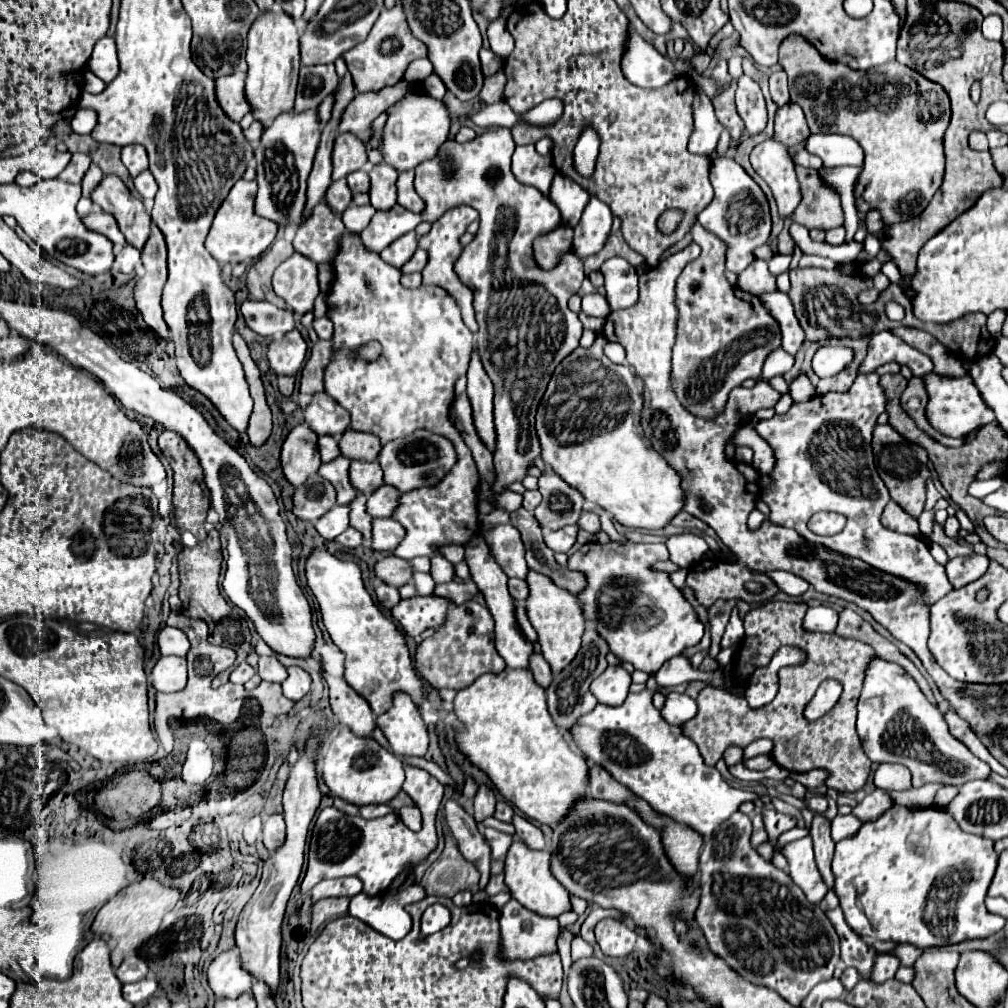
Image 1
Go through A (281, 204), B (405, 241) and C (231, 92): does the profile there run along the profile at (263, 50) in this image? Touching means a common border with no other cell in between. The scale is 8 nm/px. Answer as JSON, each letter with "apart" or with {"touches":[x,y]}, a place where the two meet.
{"A":{"touches":[278,116]},"B":"apart","C":{"touches":[244,93]}}

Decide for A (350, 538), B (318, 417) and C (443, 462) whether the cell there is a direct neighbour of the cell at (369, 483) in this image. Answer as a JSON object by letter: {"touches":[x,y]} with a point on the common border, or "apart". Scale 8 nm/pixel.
{"A":"apart","B":"apart","C":{"touches":[382,471]}}

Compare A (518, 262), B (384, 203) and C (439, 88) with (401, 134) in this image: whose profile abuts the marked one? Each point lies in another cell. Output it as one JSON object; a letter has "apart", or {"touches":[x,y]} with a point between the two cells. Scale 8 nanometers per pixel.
{"A":{"touches":[433,157]},"B":{"touches":[390,165]},"C":{"touches":[429,95]}}

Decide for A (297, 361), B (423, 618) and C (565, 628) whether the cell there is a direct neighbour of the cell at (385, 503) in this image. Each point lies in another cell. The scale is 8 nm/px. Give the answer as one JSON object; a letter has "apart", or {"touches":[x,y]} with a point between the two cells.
{"A":"apart","B":"apart","C":"apart"}

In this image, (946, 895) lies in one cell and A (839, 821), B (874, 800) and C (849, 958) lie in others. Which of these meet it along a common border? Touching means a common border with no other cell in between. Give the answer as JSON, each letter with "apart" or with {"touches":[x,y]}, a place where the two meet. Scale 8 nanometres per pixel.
{"A":{"touches":[851,835]},"B":{"touches":[880,814]},"C":{"touches":[849,925]}}

